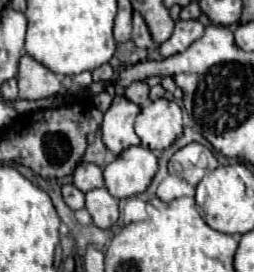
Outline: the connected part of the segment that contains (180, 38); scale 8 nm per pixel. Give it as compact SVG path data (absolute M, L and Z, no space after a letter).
M179 20L175 24L171 38L165 40L163 44L159 44L159 54L163 58L167 58L167 56L173 56L173 54L185 52L195 40L199 40L203 36L203 30L205 30L205 26L199 20L187 20L187 22Z

